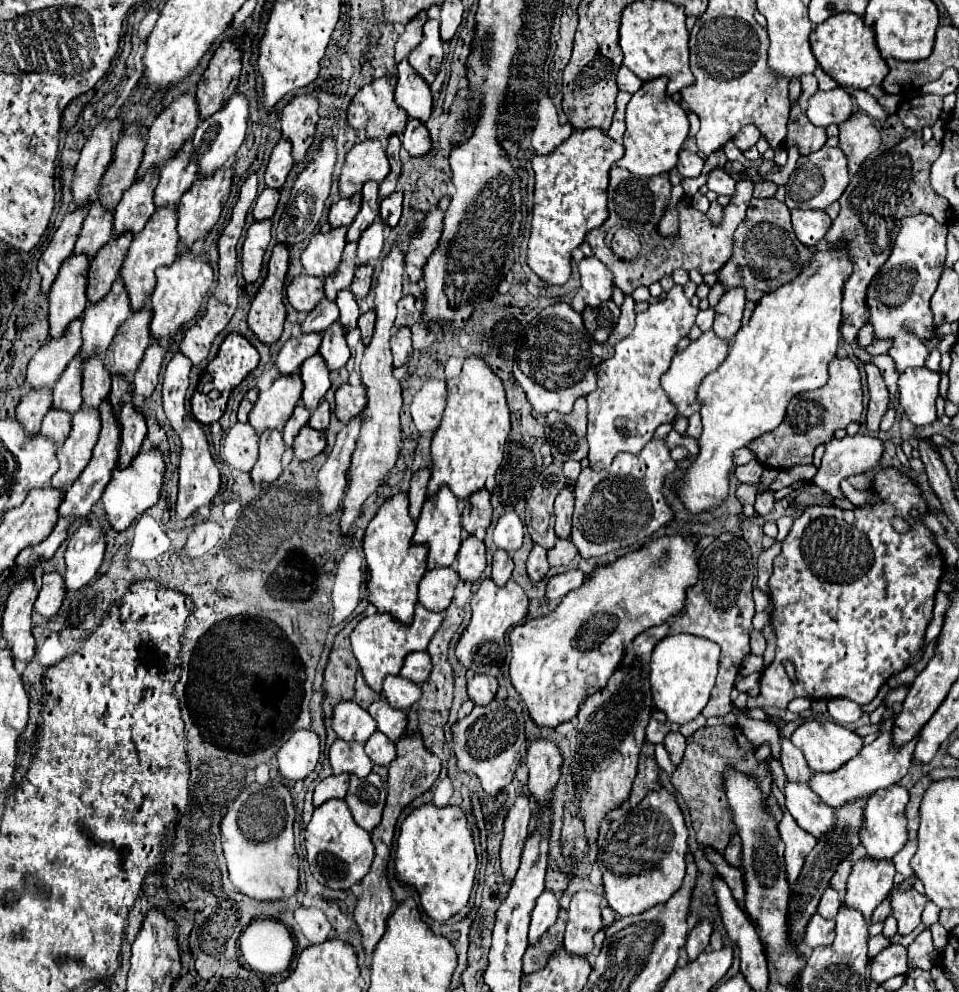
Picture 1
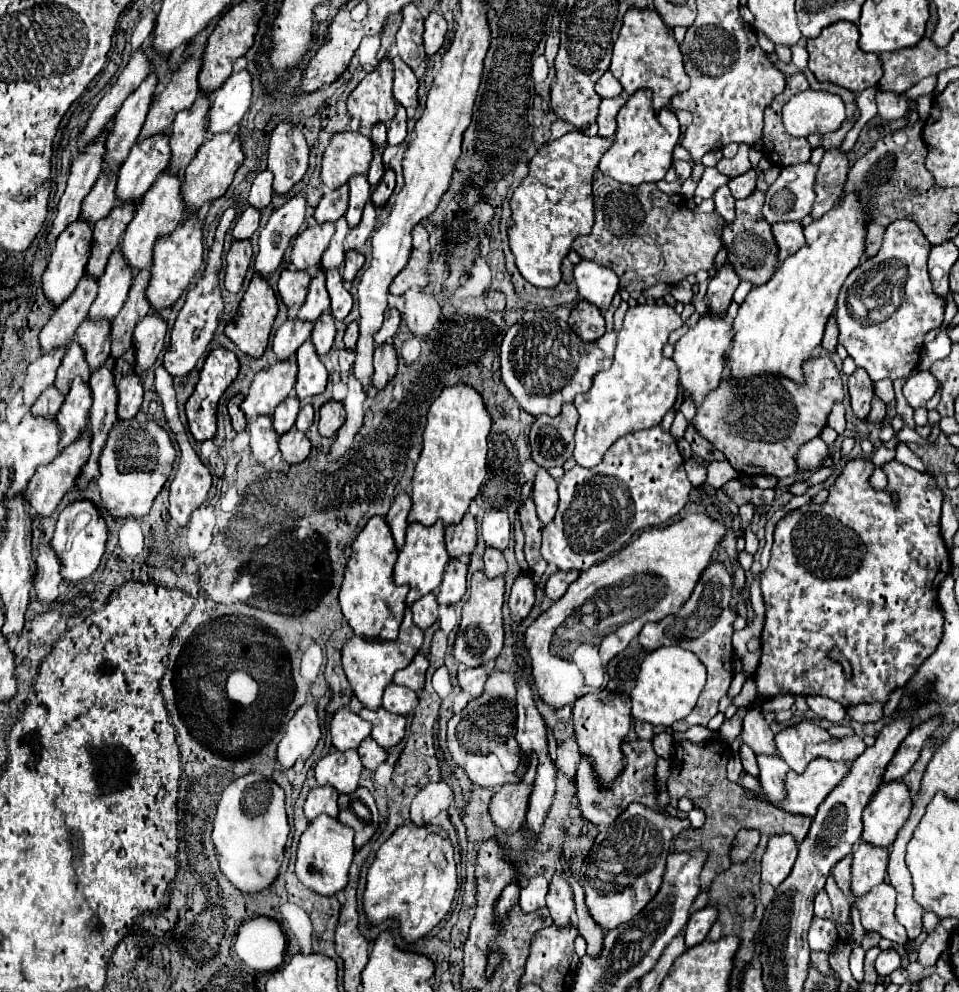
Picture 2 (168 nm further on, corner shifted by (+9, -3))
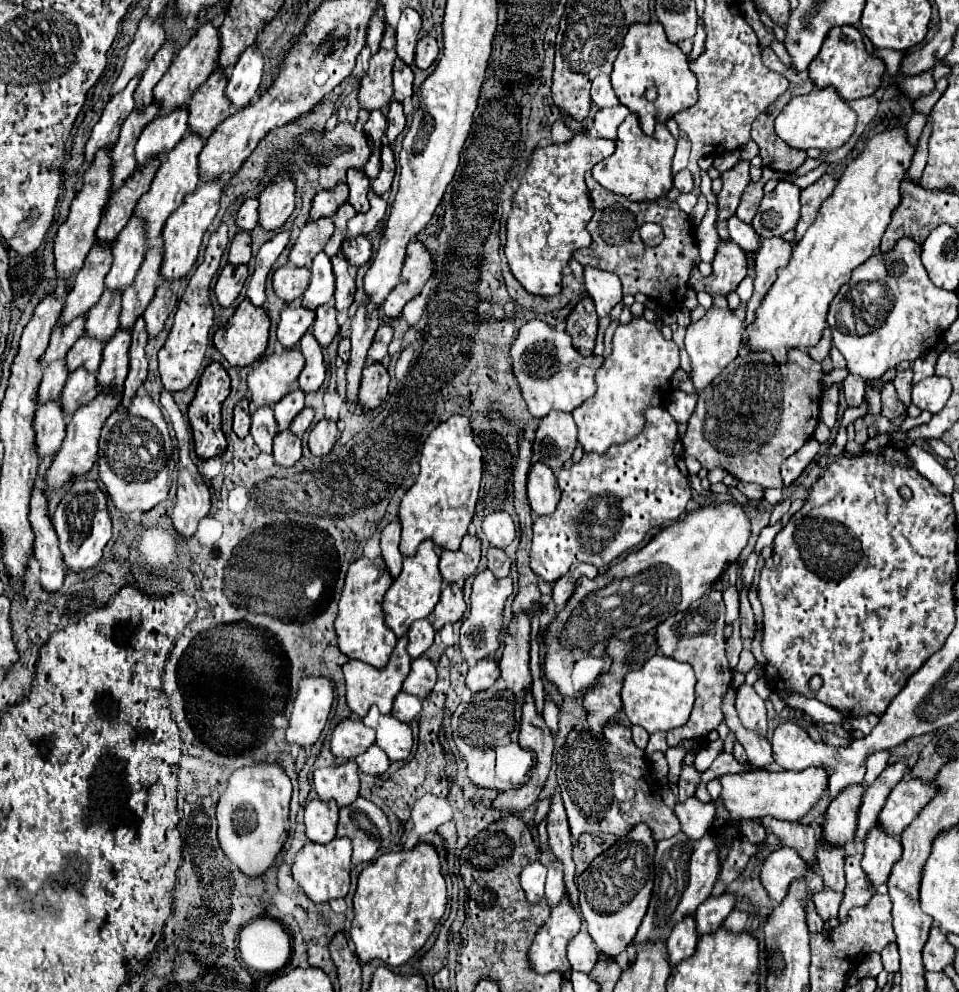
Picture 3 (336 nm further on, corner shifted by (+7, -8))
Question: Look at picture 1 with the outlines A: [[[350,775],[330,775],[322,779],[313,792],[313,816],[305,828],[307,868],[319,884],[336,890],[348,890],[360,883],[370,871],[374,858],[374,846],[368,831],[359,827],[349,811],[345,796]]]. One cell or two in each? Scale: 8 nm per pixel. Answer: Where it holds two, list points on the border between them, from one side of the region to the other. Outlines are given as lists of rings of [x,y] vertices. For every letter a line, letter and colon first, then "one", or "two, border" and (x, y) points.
A: two, border (343, 799), (330, 798), (316, 807)

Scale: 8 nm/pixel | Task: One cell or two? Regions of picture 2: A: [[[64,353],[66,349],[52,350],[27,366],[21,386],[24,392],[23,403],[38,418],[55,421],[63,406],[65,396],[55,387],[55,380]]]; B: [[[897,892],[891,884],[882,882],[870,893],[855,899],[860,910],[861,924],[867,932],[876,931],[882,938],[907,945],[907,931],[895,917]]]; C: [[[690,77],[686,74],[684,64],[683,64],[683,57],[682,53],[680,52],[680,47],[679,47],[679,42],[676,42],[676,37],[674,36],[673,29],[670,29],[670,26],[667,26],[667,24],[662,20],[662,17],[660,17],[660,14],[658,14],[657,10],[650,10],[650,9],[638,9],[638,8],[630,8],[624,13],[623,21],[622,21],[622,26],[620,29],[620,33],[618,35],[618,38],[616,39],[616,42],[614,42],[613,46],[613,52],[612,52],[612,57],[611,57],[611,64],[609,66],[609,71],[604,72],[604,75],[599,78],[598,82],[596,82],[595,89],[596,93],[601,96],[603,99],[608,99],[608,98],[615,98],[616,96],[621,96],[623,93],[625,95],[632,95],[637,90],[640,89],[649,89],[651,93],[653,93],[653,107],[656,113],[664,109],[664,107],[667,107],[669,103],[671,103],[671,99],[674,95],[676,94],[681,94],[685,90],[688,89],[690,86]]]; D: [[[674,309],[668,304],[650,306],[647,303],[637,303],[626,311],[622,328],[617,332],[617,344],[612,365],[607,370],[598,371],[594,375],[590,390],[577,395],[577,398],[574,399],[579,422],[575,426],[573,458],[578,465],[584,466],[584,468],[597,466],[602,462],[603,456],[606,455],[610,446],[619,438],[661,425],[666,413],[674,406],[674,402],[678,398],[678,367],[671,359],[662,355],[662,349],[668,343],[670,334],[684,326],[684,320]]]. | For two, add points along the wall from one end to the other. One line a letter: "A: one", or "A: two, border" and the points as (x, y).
A: two, border (54, 385), (48, 386), (30, 408)
B: one
C: two, border (609, 70), (622, 86), (624, 92)
D: one

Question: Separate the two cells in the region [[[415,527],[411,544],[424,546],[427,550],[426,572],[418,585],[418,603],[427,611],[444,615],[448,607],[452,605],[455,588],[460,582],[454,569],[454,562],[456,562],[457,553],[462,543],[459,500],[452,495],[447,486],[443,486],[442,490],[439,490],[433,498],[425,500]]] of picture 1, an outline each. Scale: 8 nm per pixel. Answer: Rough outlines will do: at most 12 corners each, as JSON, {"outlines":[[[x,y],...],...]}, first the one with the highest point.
{"outlines":[[[443,486],[425,500],[411,544],[426,570],[454,566],[462,543],[459,500]],[[454,566],[426,570],[418,603],[446,614],[459,582]]]}

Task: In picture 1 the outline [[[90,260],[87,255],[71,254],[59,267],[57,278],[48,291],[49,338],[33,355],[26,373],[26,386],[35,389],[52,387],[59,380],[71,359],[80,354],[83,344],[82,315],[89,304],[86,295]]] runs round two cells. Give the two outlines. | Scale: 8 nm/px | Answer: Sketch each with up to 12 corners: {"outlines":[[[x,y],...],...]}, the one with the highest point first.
{"outlines":[[[71,254],[48,291],[49,337],[84,313],[90,260]],[[82,316],[33,355],[26,386],[52,387],[83,344]]]}

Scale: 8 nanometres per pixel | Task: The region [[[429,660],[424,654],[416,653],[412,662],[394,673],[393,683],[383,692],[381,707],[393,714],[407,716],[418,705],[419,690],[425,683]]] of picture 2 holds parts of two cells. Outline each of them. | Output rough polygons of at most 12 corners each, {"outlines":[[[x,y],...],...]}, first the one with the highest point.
{"outlines":[[[416,653],[394,673],[393,683],[419,692],[429,660]],[[390,683],[381,707],[405,717],[418,705],[417,692]]]}

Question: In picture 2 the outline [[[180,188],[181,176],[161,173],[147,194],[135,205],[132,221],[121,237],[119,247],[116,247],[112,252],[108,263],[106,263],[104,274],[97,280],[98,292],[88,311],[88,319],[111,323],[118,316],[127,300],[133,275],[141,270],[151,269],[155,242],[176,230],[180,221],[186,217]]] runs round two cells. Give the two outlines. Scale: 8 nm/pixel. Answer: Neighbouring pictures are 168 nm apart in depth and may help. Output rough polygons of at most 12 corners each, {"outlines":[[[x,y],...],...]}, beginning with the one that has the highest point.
{"outlines":[[[161,173],[119,243],[134,274],[185,219],[181,176]],[[116,247],[87,318],[111,323],[133,275]]]}

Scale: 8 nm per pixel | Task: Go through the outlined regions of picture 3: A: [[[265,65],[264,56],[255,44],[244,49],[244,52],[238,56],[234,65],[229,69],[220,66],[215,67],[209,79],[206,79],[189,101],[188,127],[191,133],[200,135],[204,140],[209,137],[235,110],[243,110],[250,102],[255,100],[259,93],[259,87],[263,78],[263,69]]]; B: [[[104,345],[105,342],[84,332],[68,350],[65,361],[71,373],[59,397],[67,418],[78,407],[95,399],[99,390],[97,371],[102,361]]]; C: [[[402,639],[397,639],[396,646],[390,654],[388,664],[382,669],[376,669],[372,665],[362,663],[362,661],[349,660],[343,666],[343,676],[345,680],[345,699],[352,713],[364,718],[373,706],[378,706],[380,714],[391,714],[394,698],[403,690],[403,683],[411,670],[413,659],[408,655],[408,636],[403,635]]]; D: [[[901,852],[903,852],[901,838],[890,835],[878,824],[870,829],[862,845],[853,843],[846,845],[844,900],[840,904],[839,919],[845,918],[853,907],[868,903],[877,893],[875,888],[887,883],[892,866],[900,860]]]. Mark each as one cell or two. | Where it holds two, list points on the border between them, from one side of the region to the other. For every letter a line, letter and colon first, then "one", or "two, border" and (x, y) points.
A: two, border (228, 69), (224, 95), (234, 110)
B: two, border (71, 371), (83, 366), (96, 374)
C: one
D: two, border (862, 845), (863, 856), (860, 859), (860, 866), (874, 888)

